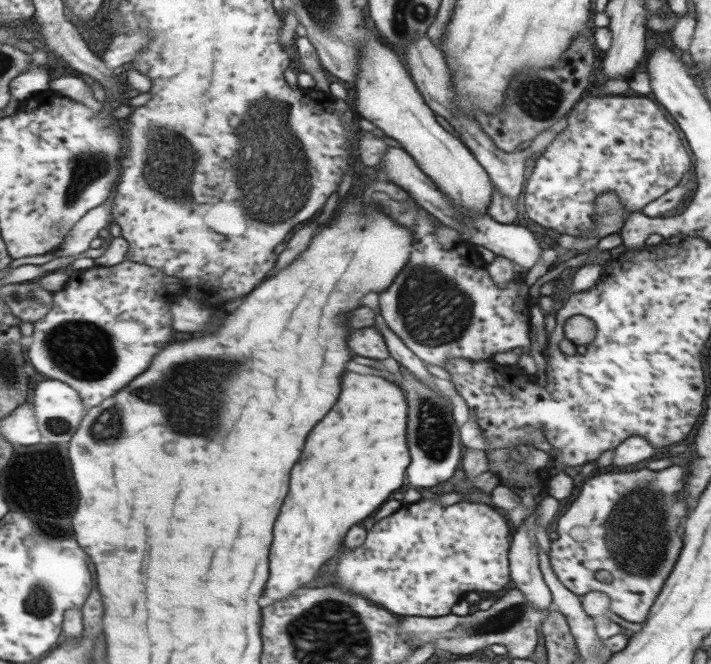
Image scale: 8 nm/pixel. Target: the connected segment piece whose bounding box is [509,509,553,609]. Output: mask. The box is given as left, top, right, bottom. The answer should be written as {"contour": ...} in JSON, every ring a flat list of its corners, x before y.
{"contour":[[536,509,524,520,524,524,517,528,518,533,514,534,512,549,509,552,510,578,514,582,514,589,521,590,533,607,547,609,553,603,553,598,539,567,534,519,536,519]]}

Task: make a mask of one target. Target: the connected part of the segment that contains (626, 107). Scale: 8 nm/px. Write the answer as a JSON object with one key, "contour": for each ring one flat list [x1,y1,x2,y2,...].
{"contour":[[598,96,598,98,584,98,578,105,574,107,573,112,567,118,567,126,561,132,556,134,557,137,546,147,546,150,542,151,542,155,538,158,535,170,532,170,530,178,526,181,526,192,524,192,524,208,526,208,526,214,530,220,538,222,540,226,544,228,552,228,556,234,567,234,568,236,582,236,582,234,590,234,592,228,594,228,595,222,592,222,592,214,594,214,594,200,602,194,602,192,614,192,622,206,624,206,624,212,626,216,632,214,632,212,642,212,642,208,646,204,650,204,652,200,660,198,664,194,668,193,670,188,674,188,684,172,688,172,688,168,692,166,692,158,690,154,686,152,686,146,682,144,682,138,678,134,678,130,668,122,666,114,662,112,662,108,648,100,648,98,634,98,634,96]]}

